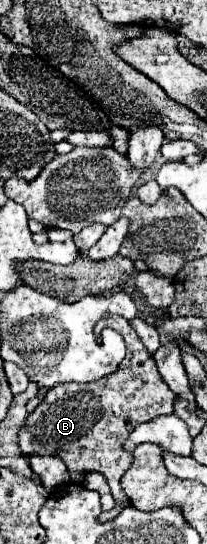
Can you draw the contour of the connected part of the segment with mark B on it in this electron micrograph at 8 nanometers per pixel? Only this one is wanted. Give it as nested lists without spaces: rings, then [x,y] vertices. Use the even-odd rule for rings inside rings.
[[[109,316],[97,324],[95,332],[103,328],[115,328],[125,340],[127,354],[119,368],[95,382],[67,382],[51,388],[41,404],[27,416],[23,430],[19,430],[19,446],[25,456],[59,454],[67,462],[75,482],[81,482],[81,472],[103,472],[115,502],[121,502],[127,500],[127,496],[123,494],[119,480],[133,462],[133,454],[125,450],[125,442],[135,426],[171,414],[175,394],[157,374],[153,356],[147,352],[129,320],[123,316]]]

